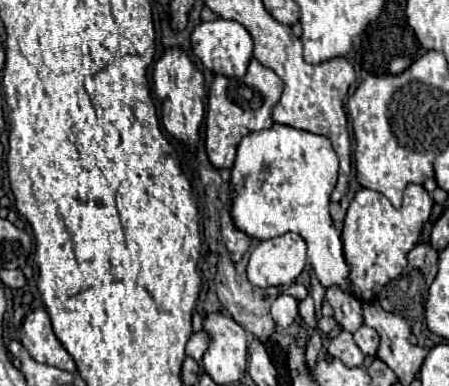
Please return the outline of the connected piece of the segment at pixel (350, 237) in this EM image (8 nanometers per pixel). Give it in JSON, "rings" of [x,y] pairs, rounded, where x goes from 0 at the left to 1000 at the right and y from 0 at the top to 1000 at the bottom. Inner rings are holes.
{"rings":[[[909,477],[900,497],[900,523],[882,544],[864,513],[855,513],[837,492],[806,487],[793,497],[788,518],[775,534],[762,596],[762,637],[766,668],[784,694],[784,731],[802,746],[802,767],[811,777],[833,772],[873,720],[882,720],[904,689],[904,658],[927,637],[940,580],[955,570],[962,549],[962,513],[944,492],[944,482]]]}

